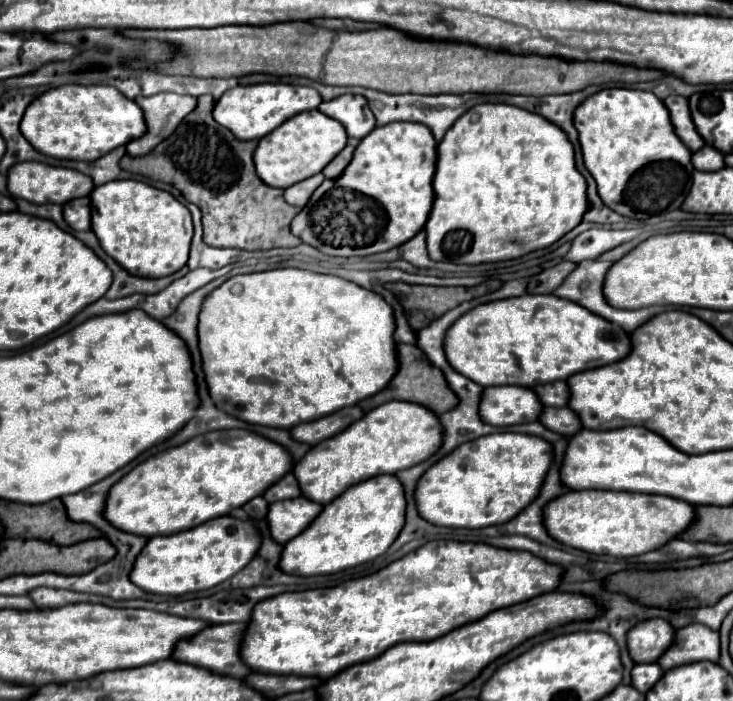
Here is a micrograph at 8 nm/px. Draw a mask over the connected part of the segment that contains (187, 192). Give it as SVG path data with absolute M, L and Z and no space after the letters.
M210 95L198 97L196 109L184 117L184 121L176 127L176 131L166 141L162 141L150 155L142 155L142 157L124 155L120 167L136 175L142 173L144 177L150 177L154 181L160 179L162 183L170 183L186 197L186 201L198 205L202 211L204 243L210 247L236 247L246 251L258 251L258 249L300 245L302 241L290 233L290 221L300 209L288 205L282 197L282 189L268 187L266 183L262 183L262 179L258 179L254 171L252 153L258 141L240 141L226 127L220 127L212 119L212 103L214 99Z

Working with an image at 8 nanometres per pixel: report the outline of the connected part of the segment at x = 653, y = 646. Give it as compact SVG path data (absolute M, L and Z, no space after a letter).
M666 619L638 621L626 635L628 653L634 663L656 663L664 649L674 641L674 627Z

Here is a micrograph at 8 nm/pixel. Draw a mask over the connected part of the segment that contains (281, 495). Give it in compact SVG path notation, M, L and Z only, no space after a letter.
M292 473L284 475L282 481L278 481L274 487L270 487L266 493L264 493L264 499L268 503L272 501L280 501L280 499L292 499L292 497L300 497L302 493L298 491L298 479L294 479Z

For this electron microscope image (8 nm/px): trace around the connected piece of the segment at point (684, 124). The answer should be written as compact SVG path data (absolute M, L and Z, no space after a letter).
M670 95L664 99L666 109L670 111L670 119L674 125L676 135L680 137L680 141L694 153L700 147L704 147L702 137L696 133L696 127L690 119L690 111L688 111L688 101L682 95Z

